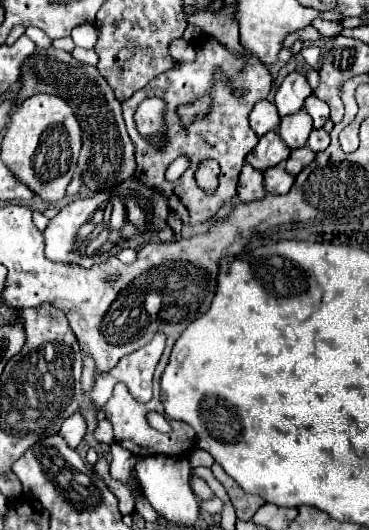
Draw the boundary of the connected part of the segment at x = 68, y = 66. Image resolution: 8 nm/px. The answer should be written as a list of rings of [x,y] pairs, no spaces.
[[[50,48],[26,60],[20,76],[20,88],[16,92],[18,92],[16,94],[18,104],[28,96],[48,92],[64,98],[76,110],[76,118],[82,130],[82,150],[78,158],[78,172],[82,176],[84,186],[90,192],[110,190],[134,176],[136,172],[134,144],[130,142],[130,136],[126,132],[120,102],[112,94],[112,88],[108,86],[108,82],[96,70],[96,66],[76,60],[70,52]]]

